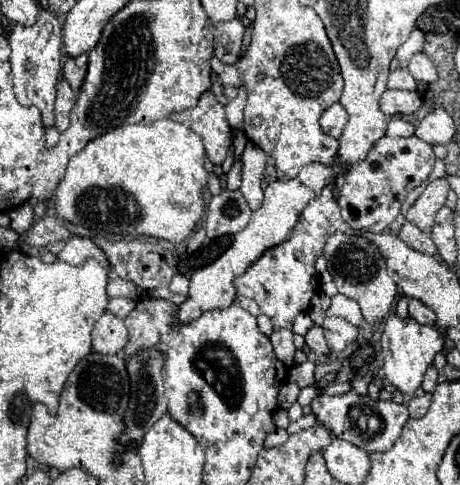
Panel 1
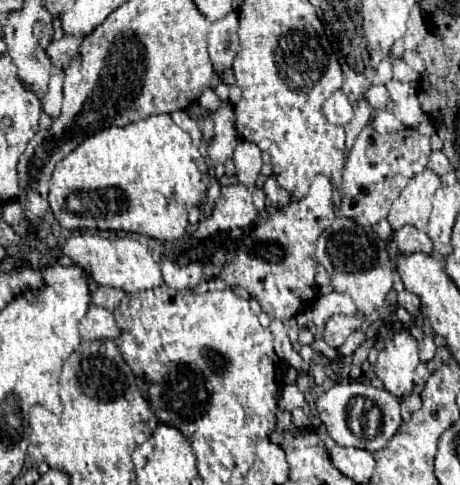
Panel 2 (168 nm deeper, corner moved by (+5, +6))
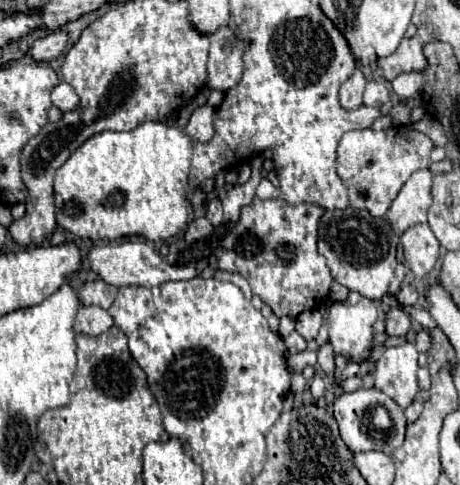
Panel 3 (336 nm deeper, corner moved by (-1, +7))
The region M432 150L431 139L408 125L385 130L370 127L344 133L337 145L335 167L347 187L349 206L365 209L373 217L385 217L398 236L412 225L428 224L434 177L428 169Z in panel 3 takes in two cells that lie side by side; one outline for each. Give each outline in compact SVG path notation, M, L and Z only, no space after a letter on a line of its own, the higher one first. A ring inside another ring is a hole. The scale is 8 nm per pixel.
M408 125L391 126L385 130L374 130L374 128L370 127L344 133L337 145L335 167L337 175L347 187L349 206L355 209L365 209L373 217L384 218L391 203L393 203L409 177L415 171L429 167L432 150L434 150L434 143L432 143L431 139L424 133L416 131L413 126Z
M428 168L415 171L400 189L385 216L395 235L403 235L412 225L428 224L433 177Z

